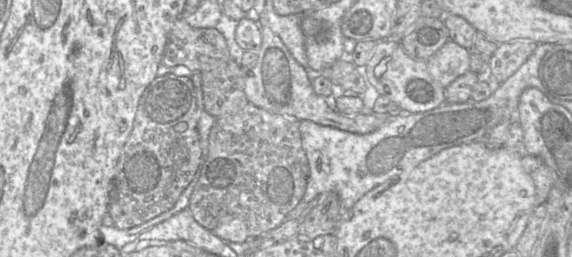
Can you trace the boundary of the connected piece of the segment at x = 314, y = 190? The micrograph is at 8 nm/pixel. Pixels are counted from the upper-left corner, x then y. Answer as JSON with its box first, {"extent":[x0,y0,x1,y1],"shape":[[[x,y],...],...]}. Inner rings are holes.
{"extent":[285,43,554,220],"shape":[[[538,43],[520,68],[482,101],[469,99],[464,103],[444,102],[429,111],[400,114],[389,118],[377,130],[368,134],[301,120],[300,134],[310,174],[302,200],[287,214],[285,220],[304,220],[306,215],[326,198],[328,192],[338,195],[343,209],[350,209],[376,186],[411,170],[440,151],[483,140],[485,135],[504,119],[509,118],[511,123],[518,121],[520,95],[529,87],[541,89],[540,61],[553,46],[554,43]]]}

